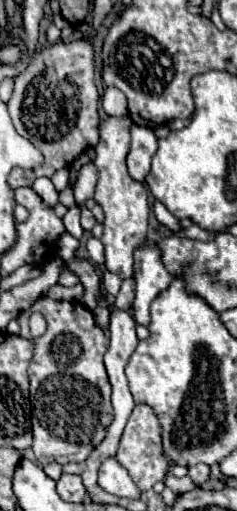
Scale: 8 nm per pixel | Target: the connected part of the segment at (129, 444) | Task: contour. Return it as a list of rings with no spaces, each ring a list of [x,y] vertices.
[[[138,404],[124,428],[118,452],[116,452],[116,460],[130,472],[132,480],[136,482],[136,486],[144,492],[150,490],[158,480],[162,480],[166,476],[166,470],[170,466],[170,462],[162,456],[162,438],[160,438],[160,424],[156,414],[152,412],[150,406],[146,404]]]

